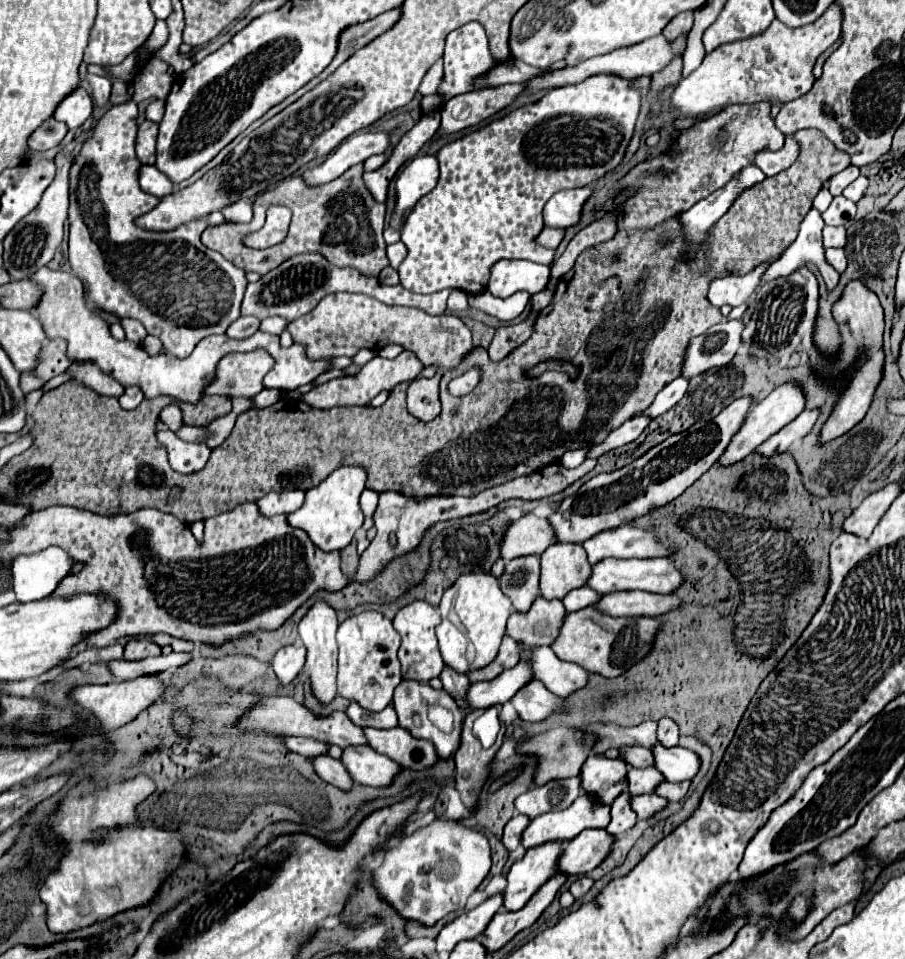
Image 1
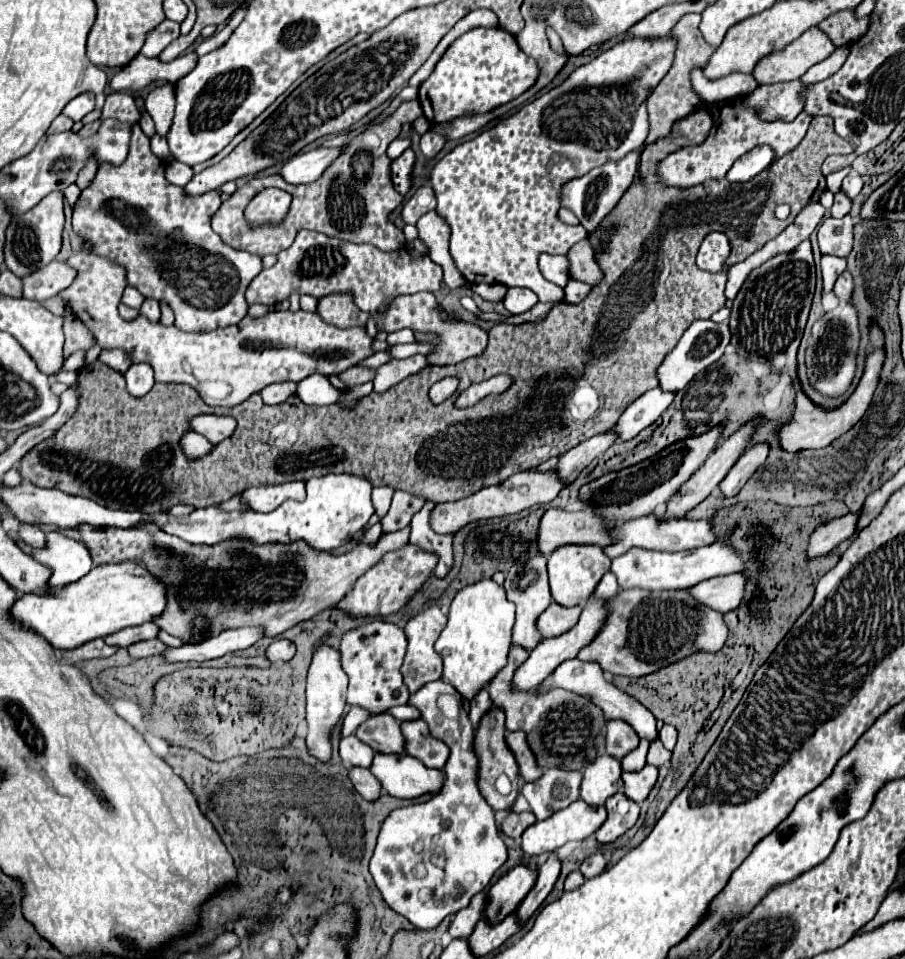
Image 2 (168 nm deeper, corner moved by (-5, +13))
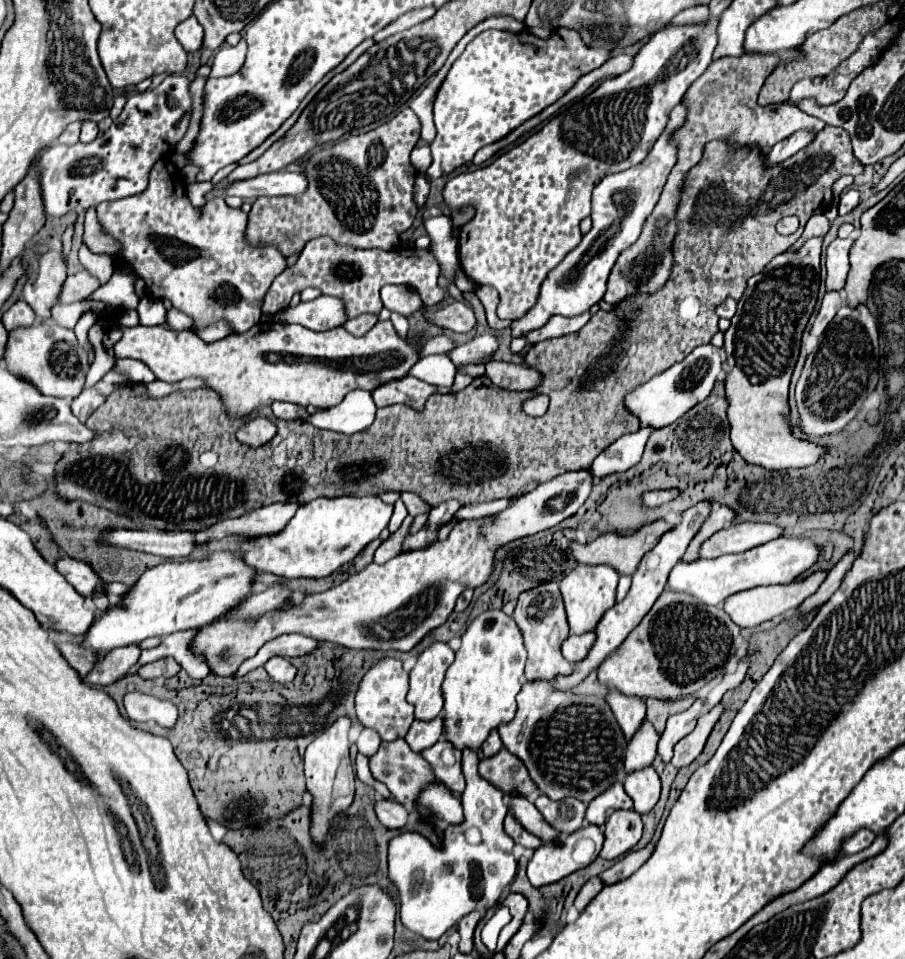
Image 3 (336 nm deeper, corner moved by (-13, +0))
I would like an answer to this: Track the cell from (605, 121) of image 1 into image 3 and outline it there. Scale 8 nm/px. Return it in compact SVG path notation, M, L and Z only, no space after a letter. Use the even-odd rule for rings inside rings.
M708 20L698 26L666 26L638 50L628 72L616 78L604 78L586 98L554 116L544 128L510 148L510 152L500 154L492 164L474 172L462 172L448 180L442 196L450 210L458 212L464 204L474 208L474 218L460 228L462 270L478 286L494 286L500 292L506 318L518 320L534 308L546 274L580 244L582 234L578 224L582 218L590 216L592 188L606 174L632 168L646 158L658 136L666 130L668 116L672 108L680 104L688 84L710 64L716 46L716 26L718 20Z

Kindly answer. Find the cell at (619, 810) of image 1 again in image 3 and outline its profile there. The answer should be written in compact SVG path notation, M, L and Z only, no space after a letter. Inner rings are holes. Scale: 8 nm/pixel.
M616 810L604 824L604 846L600 858L616 860L630 852L642 836L642 820L634 810Z

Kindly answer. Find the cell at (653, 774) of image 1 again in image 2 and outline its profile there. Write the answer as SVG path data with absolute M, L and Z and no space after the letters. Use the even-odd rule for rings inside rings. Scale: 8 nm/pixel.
M640 739L640 745L636 751L630 751L628 755L622 757L620 765L624 771L640 771L646 765L646 753L648 753L648 739Z

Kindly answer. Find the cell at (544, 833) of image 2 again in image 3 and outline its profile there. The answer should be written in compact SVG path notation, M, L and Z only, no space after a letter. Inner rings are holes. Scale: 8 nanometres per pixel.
M588 824L568 836L560 836L556 842L544 842L532 856L532 860L528 862L528 878L534 886L544 886L544 884L552 884L558 882L560 878L586 868L600 852L604 842L604 832L600 826L596 824Z

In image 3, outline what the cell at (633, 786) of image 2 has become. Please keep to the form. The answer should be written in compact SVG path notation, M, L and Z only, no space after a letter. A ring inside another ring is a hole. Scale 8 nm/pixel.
M644 768L626 776L626 792L634 800L634 810L646 814L654 808L660 796L660 778L654 768Z

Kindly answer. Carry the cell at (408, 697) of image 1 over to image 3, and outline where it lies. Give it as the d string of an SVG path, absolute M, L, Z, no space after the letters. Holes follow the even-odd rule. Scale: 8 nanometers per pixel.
M462 750L462 772L466 790L460 794L464 822L450 824L442 832L442 842L432 844L420 832L400 832L388 846L388 878L400 896L400 920L414 934L438 940L468 912L498 902L502 888L516 876L514 842L504 832L506 802L504 792L478 774L478 752Z

